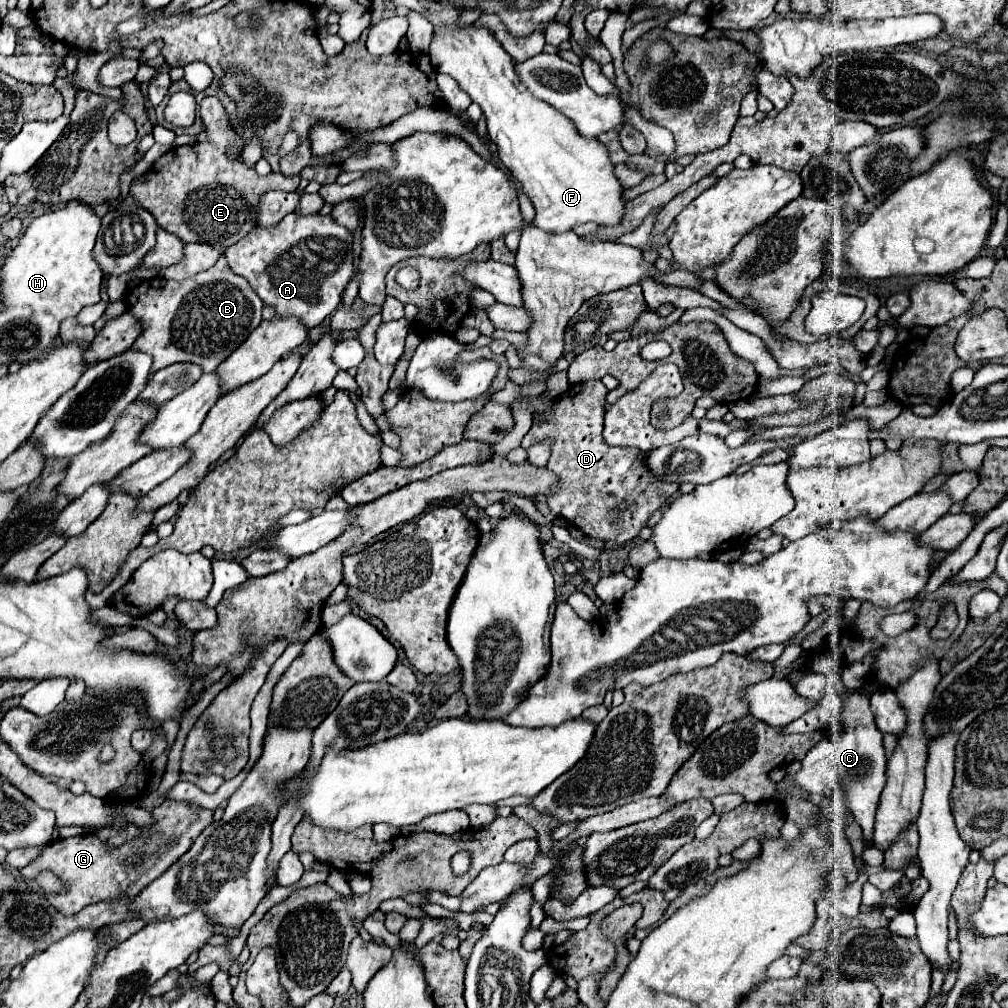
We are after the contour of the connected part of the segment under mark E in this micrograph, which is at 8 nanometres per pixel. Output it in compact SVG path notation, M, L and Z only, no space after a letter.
M217 97L202 99L199 115L209 143L193 143L169 149L141 179L131 183L131 195L155 215L159 227L177 235L185 243L207 243L225 249L243 239L255 227L257 203L263 193L271 189L293 191L299 185L299 177L285 177L281 173L261 177L255 173L255 169L245 167L241 157L227 157L225 147L237 139L237 133L231 131L225 109Z

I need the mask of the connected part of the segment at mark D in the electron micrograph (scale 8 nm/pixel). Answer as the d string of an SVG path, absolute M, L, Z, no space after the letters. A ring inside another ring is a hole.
M589 381L581 385L571 385L561 397L549 423L535 421L531 431L525 435L521 447L529 449L541 439L553 437L553 453L547 469L557 473L561 483L547 497L549 509L555 517L563 517L581 529L591 539L601 539L605 543L631 541L653 515L675 491L677 483L667 483L657 479L645 467L645 453L637 447L633 451L613 451L603 439L603 415L605 415L607 387L601 381ZM611 511L619 511L619 519L611 521Z

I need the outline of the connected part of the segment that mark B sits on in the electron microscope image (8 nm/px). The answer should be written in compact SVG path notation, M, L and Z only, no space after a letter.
M221 255L211 269L185 281L169 281L161 275L141 281L125 293L125 307L141 323L141 333L131 347L153 355L151 373L173 363L195 363L211 373L261 323L263 303L247 279L233 275Z

